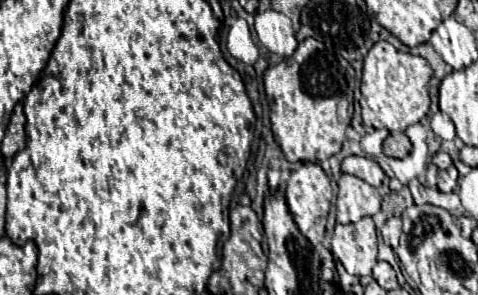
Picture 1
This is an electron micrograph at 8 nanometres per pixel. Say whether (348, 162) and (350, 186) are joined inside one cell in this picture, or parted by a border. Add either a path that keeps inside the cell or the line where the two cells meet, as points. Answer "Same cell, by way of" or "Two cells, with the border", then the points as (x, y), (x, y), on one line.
Two cells, with the border (342, 174), (353, 175), (353, 177), (358, 177), (359, 179), (365, 181), (365, 183), (368, 183), (369, 185), (372, 185), (373, 187), (380, 189)

